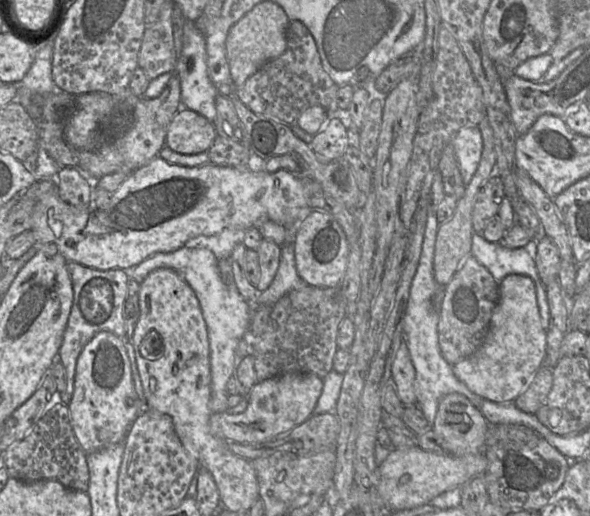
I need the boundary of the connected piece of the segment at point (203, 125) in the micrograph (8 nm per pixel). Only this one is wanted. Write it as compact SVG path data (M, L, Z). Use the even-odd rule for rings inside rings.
M173 73L171 79L165 86L162 93L153 99L138 97L130 117L130 123L126 130L113 140L104 139L101 132L99 117L96 113L88 113L84 110L72 110L75 106L76 95L71 95L62 90L56 90L53 93L40 98L41 120L55 121L63 119L63 134L67 144L75 151L78 157L79 172L87 173L94 180L99 180L103 176L119 172L122 170L135 171L146 165L156 156L161 149L166 146L174 152L193 155L207 152L213 145L217 132L213 122L198 113L181 107L181 90L180 81L176 74Z

